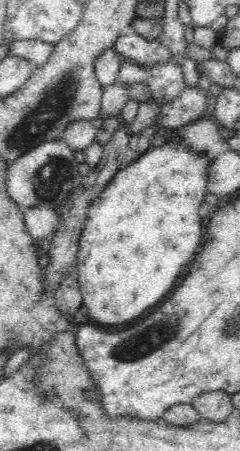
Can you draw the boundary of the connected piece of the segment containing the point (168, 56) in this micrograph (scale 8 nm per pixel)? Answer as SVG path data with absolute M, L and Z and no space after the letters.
M134 31L119 36L113 49L122 58L128 57L141 68L164 65L173 59L171 51L158 38L147 39Z

